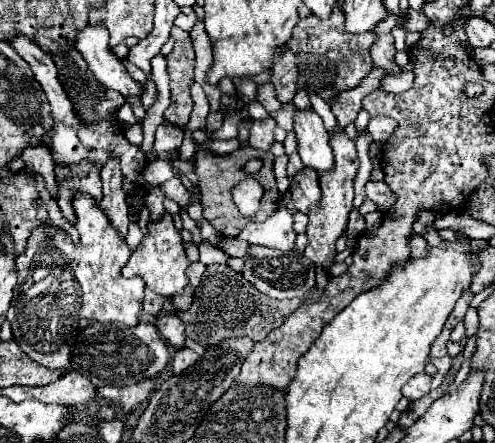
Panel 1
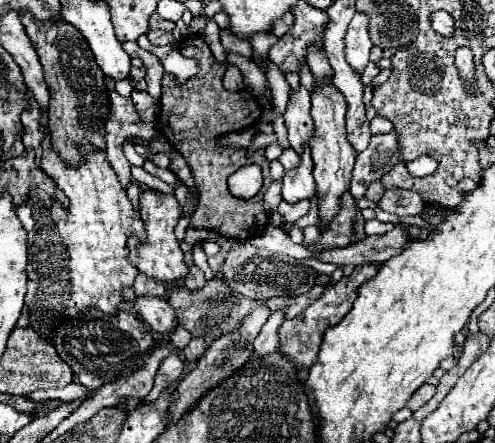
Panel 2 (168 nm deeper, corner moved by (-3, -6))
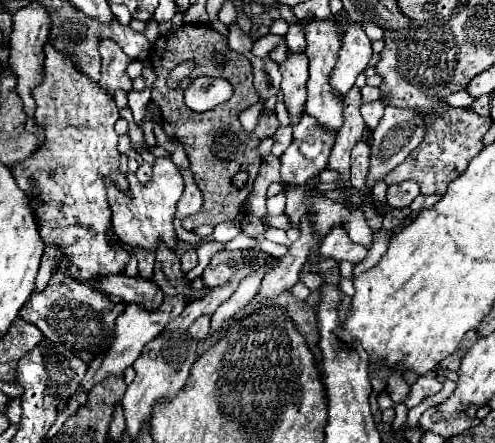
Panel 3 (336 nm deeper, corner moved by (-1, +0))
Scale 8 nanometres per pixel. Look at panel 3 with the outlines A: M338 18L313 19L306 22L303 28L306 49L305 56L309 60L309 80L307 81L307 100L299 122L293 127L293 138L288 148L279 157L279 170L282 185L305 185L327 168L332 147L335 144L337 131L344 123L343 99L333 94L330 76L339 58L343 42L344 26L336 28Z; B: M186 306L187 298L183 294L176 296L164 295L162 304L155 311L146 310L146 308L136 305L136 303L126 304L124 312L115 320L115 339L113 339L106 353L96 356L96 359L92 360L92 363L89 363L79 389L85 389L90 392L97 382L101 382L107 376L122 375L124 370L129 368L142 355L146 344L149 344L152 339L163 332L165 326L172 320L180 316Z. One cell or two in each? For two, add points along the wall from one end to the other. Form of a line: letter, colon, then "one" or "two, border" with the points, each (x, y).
A: two, border (302, 111), (311, 115), (326, 129), (334, 129), (336, 131)
B: one

